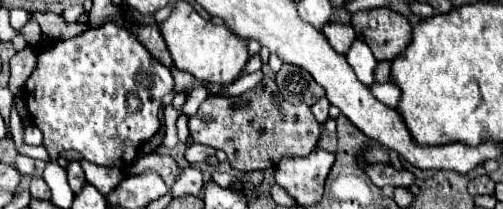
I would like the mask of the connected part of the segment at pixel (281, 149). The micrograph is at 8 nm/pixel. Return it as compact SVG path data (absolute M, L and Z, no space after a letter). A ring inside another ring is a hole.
M270 77L240 97L210 95L188 121L192 141L222 149L228 155L228 161L232 161L232 167L238 171L270 169L286 157L310 155L310 151L318 145L320 127L322 125L314 119L310 107L306 103L286 103Z

